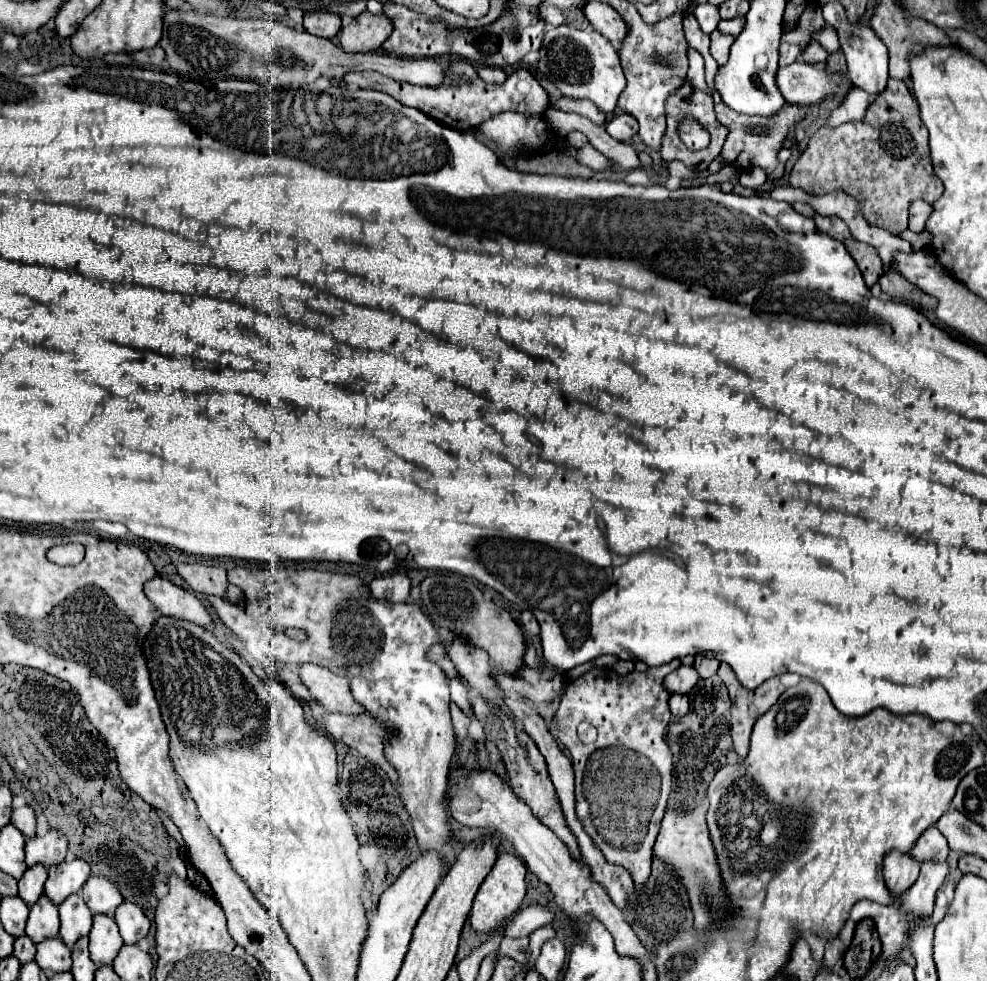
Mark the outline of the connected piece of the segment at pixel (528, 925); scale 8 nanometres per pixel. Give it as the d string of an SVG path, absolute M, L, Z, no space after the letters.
M531 904L527 908L521 908L511 922L507 924L505 934L509 938L521 938L521 936L529 936L533 930L537 930L539 926L543 926L543 922L553 922L555 912L549 906L539 906L539 904Z

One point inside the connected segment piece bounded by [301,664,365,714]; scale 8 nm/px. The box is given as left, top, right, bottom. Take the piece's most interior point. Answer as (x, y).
(333, 692)

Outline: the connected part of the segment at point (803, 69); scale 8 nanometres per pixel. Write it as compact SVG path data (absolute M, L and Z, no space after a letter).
M793 62L777 70L777 88L787 102L809 106L821 102L829 94L845 96L851 90L851 84L845 76L827 74L825 68L817 68L807 62Z

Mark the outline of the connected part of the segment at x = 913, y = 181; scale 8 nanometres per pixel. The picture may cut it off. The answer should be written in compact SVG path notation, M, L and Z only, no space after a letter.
M889 80L889 86L883 94L879 94L867 108L863 120L847 122L837 128L823 126L819 128L799 160L795 162L791 170L791 186L801 188L805 192L813 194L825 194L843 190L855 196L863 208L865 218L869 224L885 228L891 234L899 234L907 230L907 218L909 218L909 204L917 198L935 202L937 196L943 192L941 180L935 176L931 160L929 160L929 146L927 146L927 128L923 126L919 118L919 104L915 96L907 90L903 80Z

